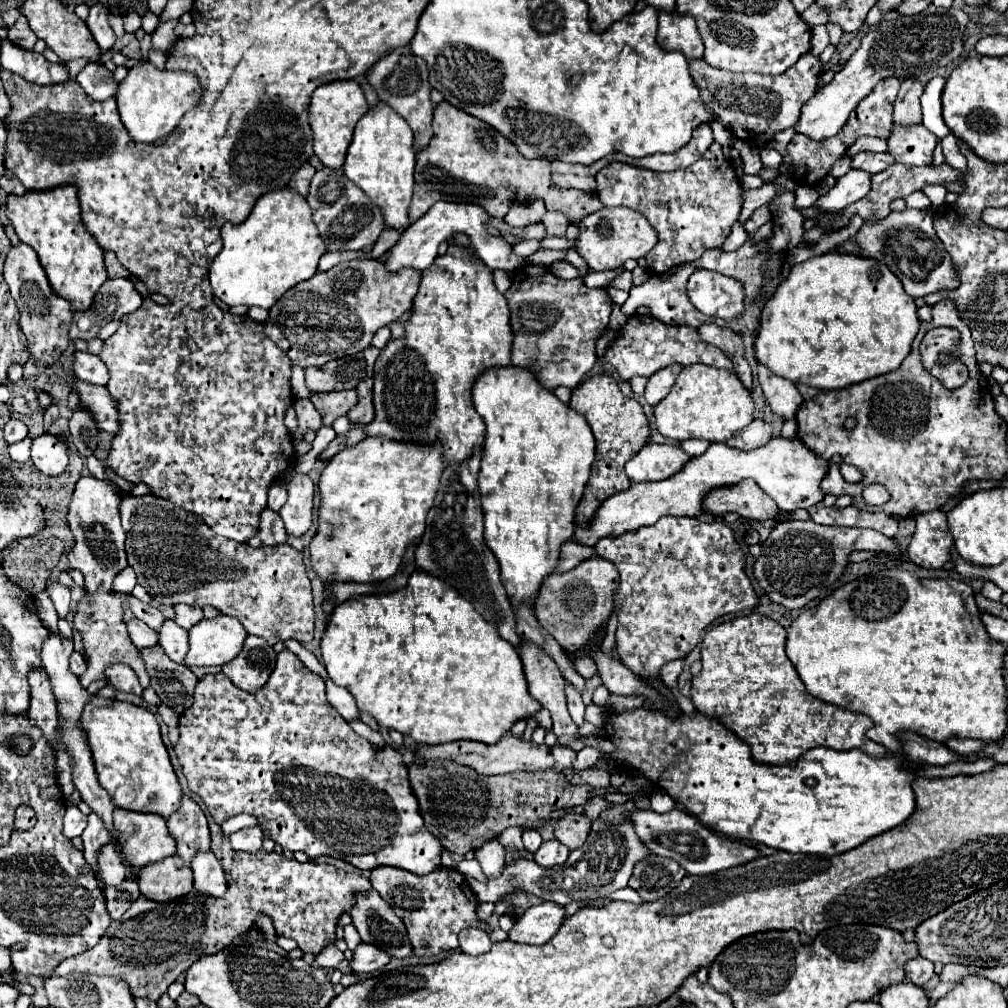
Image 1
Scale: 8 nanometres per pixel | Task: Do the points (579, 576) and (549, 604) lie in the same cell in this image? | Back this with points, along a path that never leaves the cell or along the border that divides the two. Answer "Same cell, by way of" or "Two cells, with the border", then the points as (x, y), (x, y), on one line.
Same cell, by way of (565, 593)

